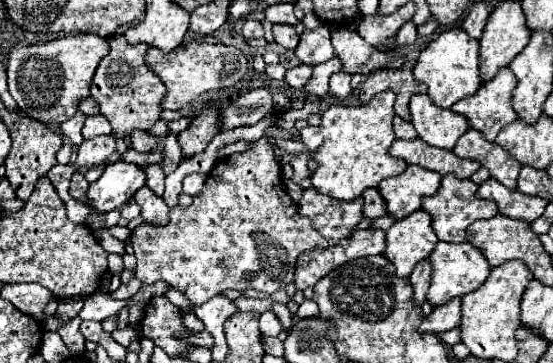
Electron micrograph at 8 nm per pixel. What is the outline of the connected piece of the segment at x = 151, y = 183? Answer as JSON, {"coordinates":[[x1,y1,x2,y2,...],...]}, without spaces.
{"coordinates":[[148,165,148,167,144,167,144,171,146,171,146,185,158,197,162,197,162,193,164,193,164,179,166,179,162,167,160,165]]}

